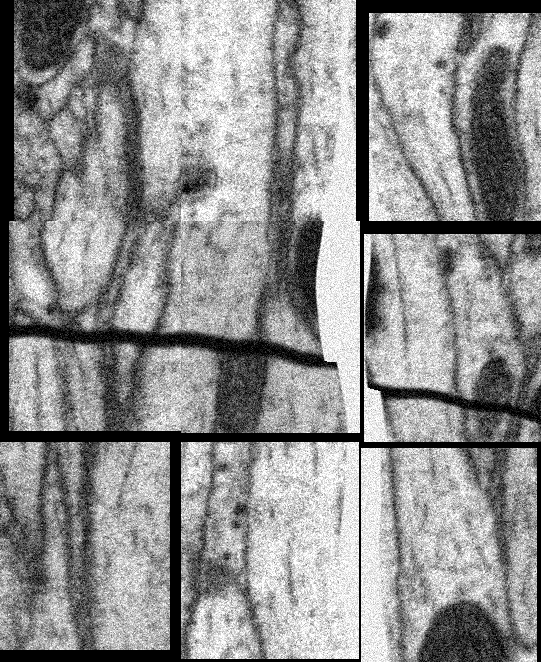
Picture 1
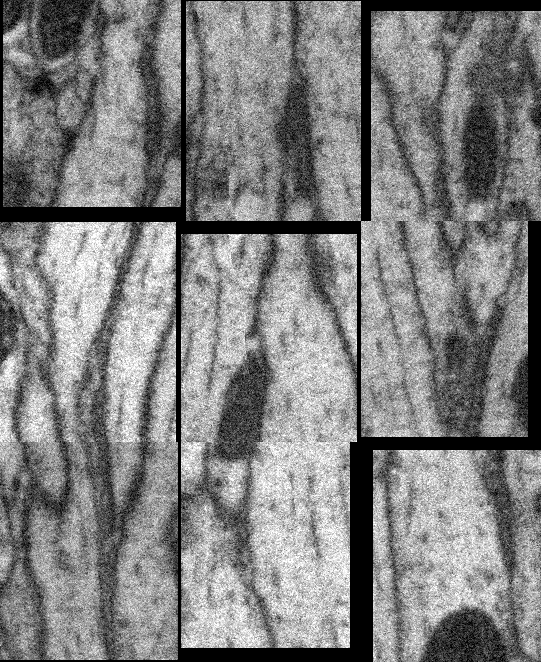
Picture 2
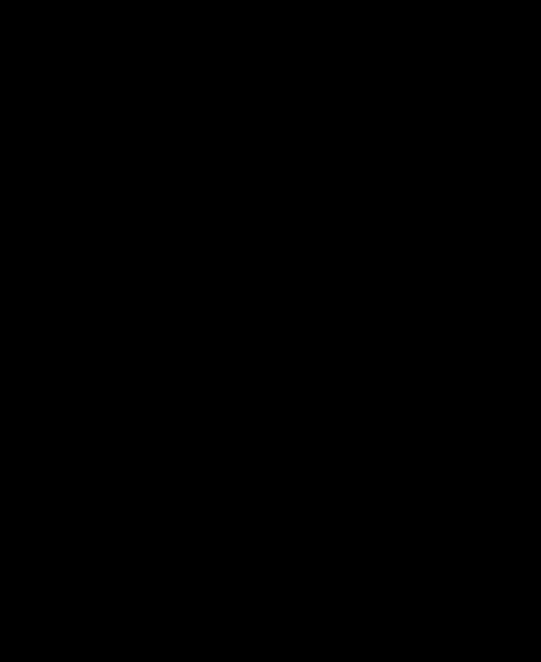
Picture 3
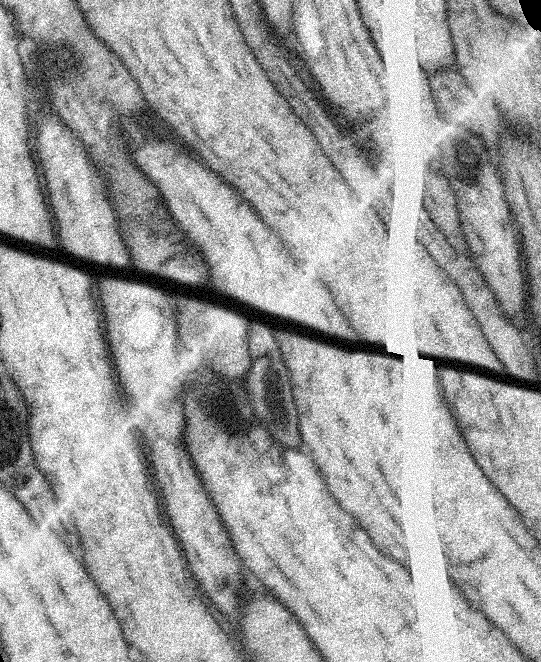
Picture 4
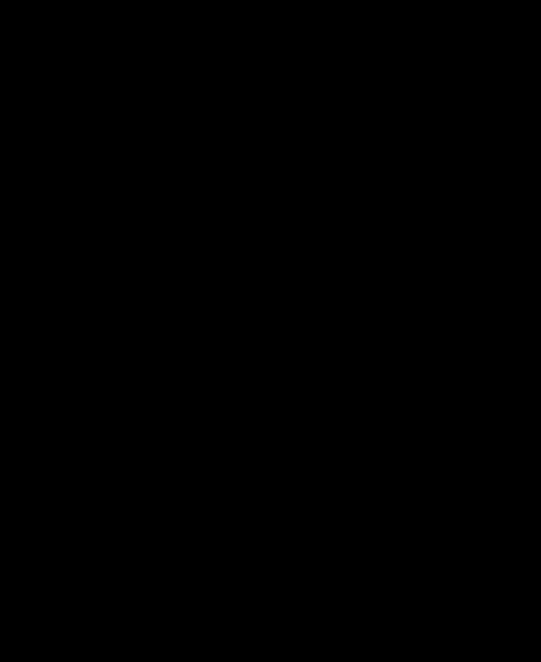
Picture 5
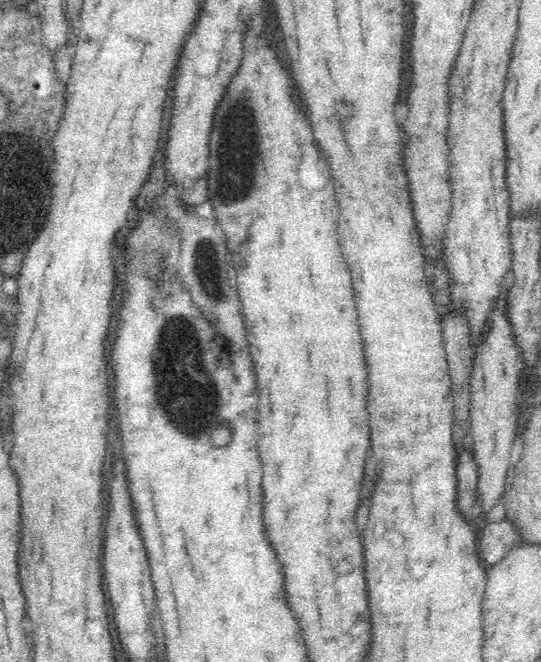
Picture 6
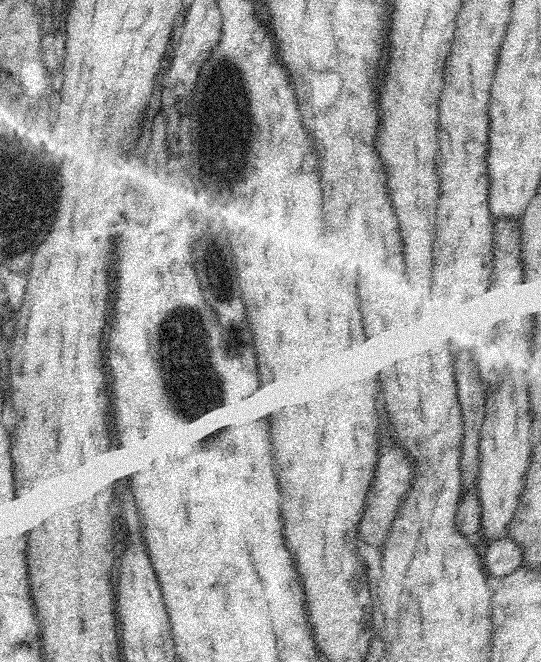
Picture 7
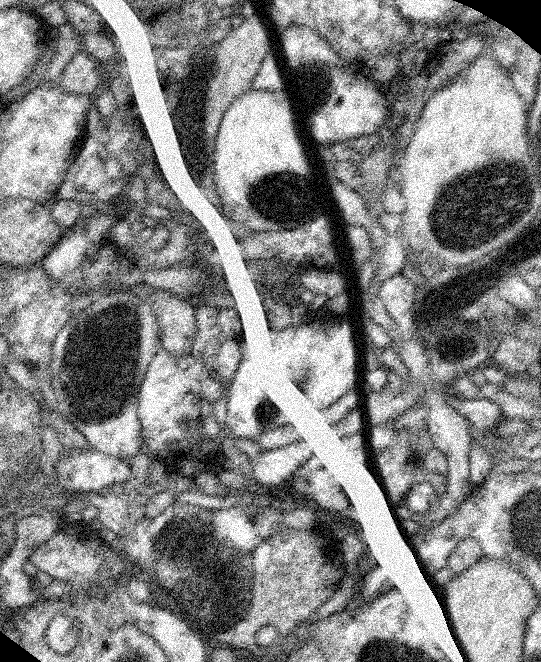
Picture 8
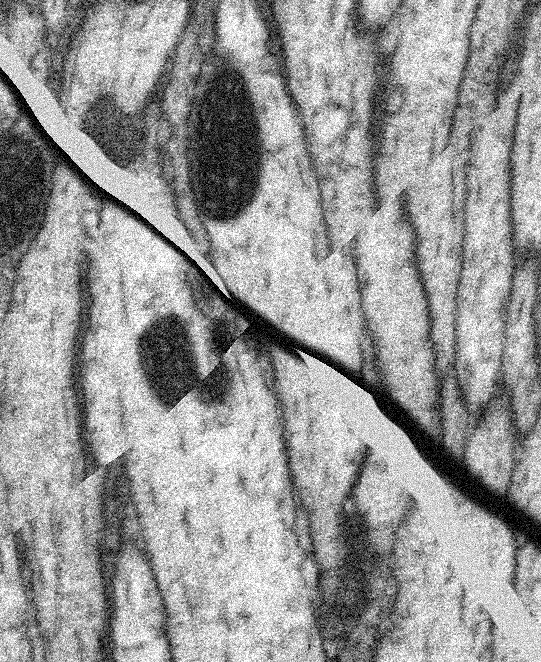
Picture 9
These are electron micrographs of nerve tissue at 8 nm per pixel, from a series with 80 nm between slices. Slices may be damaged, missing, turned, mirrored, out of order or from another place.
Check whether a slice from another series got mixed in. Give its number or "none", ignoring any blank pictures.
8

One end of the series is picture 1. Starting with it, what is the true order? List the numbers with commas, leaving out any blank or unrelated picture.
1, 2, 4, 6, 7, 9

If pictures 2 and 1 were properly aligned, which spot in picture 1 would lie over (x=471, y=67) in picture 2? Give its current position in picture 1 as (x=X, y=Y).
(x=475, y=86)

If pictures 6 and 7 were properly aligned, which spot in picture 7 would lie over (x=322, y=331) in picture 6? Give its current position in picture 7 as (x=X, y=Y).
(x=325, y=323)

